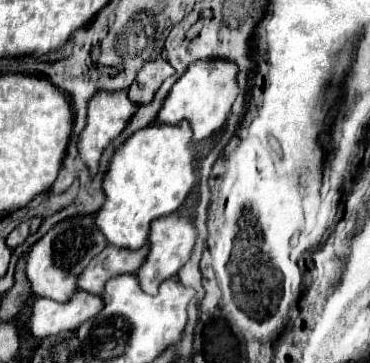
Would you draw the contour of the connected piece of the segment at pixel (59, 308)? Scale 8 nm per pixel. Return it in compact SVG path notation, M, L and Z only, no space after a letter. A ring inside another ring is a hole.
M76 290L76 294L64 304L50 298L36 298L28 320L28 330L34 334L34 338L54 336L62 330L76 330L82 322L90 320L100 310L102 298L84 290Z

